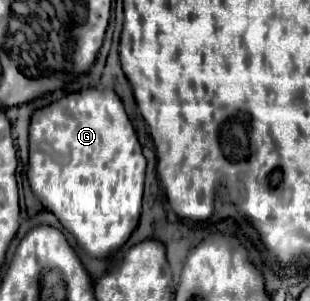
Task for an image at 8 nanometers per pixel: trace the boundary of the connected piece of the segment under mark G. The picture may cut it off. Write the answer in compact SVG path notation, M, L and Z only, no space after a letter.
M85 88L37 110L29 126L27 180L43 208L59 218L89 256L107 258L119 250L137 228L145 181L145 156L129 116L125 118L125 108L119 96L111 88Z

